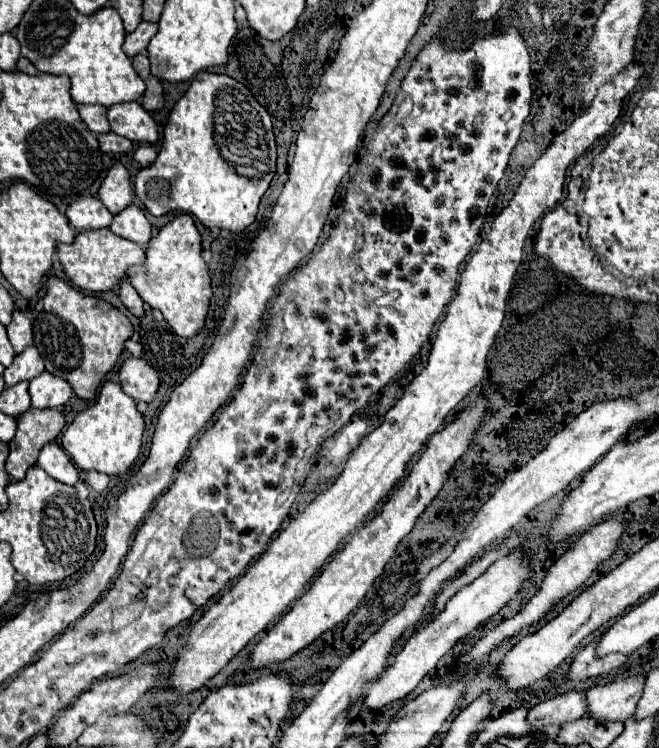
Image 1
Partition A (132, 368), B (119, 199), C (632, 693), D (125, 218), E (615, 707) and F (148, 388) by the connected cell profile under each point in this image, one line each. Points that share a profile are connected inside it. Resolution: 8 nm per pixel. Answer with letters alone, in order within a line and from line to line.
A F
B
C E
D

